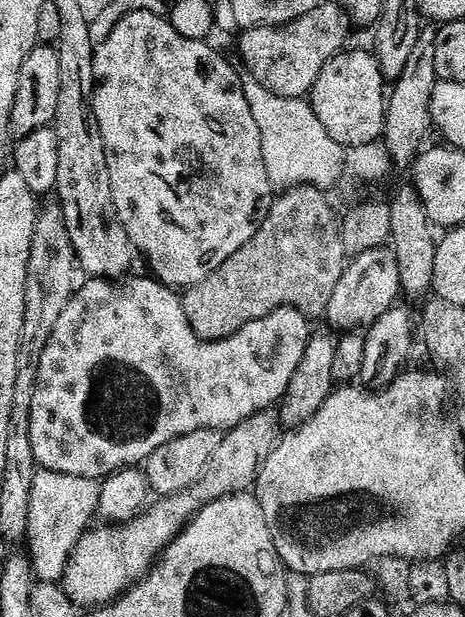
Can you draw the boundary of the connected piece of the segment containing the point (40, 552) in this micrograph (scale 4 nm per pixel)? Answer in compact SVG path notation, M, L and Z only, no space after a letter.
M65 473L51 474L50 482L55 493L75 493L75 497L71 497L71 505L67 505L63 497L59 497L59 505L51 505L47 497L31 497L26 536L32 541L31 549L35 552L33 569L38 580L59 583L66 574L80 539L92 524L87 520L87 509L91 509L91 505L87 505L87 497L91 497L87 489L91 489L91 485L87 485L87 477L68 477Z

